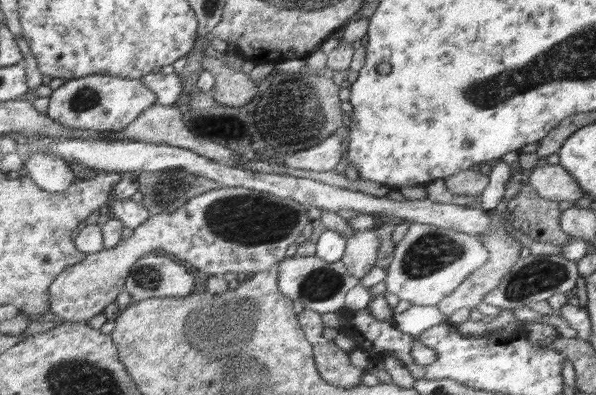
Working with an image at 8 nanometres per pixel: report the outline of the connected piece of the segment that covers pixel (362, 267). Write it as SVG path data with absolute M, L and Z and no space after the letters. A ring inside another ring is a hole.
M376 228L358 230L346 239L346 248L341 261L350 276L359 279L369 274L370 269L376 265L378 245L380 244L376 236Z

